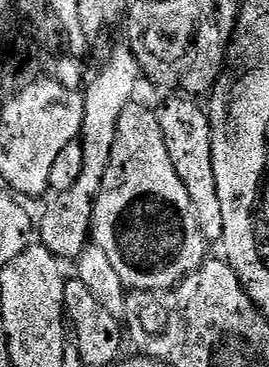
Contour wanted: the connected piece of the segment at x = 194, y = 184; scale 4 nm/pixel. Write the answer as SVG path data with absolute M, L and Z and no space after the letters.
M191 98L171 100L157 108L161 134L165 138L165 150L169 150L169 158L173 162L173 170L177 170L177 178L185 182L185 190L189 190L189 202L193 202L193 210L197 212L197 226L201 226L201 234L209 242L219 242L223 238L225 218L221 218L221 198L217 198L217 178L213 178L213 142L211 141L211 118L202 103Z

